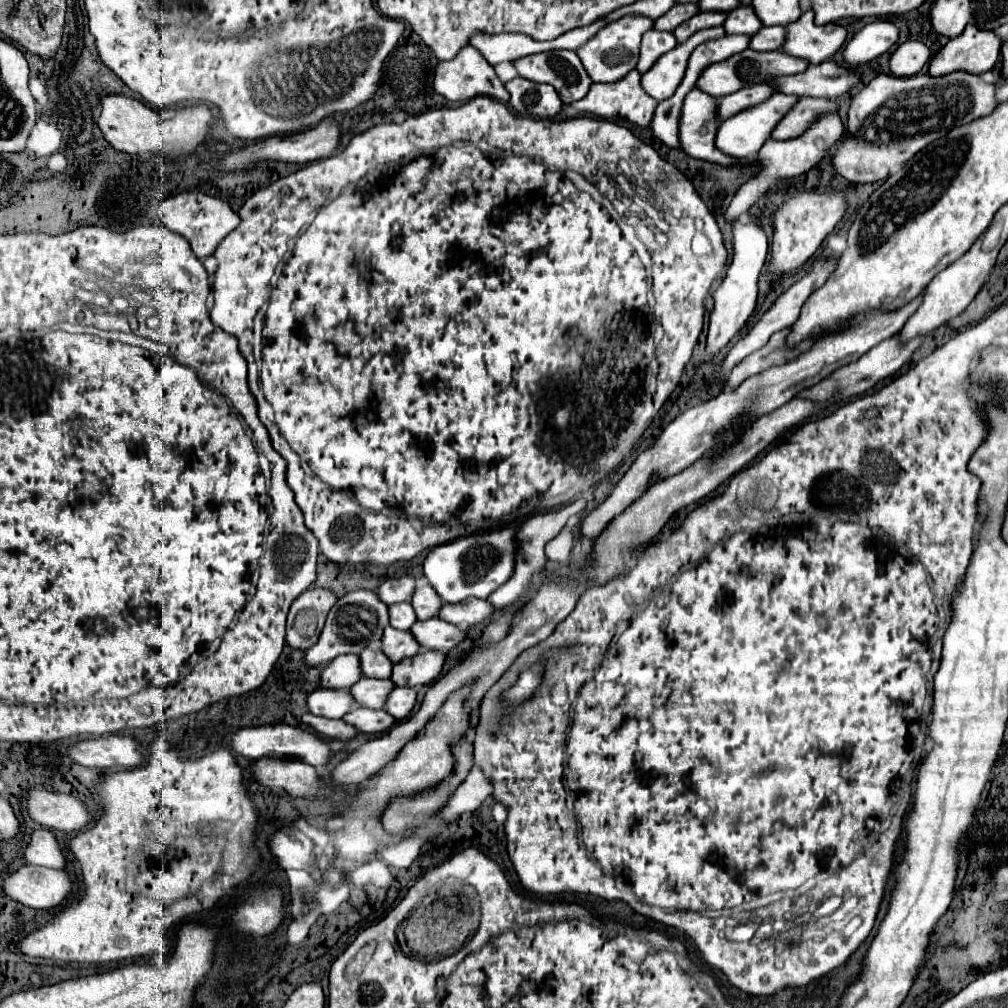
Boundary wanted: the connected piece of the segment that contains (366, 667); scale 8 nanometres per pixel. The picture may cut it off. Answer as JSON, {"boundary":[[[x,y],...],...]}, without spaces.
{"boundary":[[[366,648],[366,652],[360,654],[360,664],[362,664],[362,676],[366,678],[390,678],[392,674],[392,662],[380,650]]]}

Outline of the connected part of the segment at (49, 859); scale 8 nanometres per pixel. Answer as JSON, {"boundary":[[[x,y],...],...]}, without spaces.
{"boundary":[[[38,828],[30,834],[30,840],[22,852],[26,864],[38,864],[46,868],[64,868],[66,858],[64,850],[58,846],[58,840],[50,830]]]}

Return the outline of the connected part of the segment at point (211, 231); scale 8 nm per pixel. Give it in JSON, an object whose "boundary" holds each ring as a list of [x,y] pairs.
{"boundary":[[[180,192],[176,196],[162,200],[158,206],[158,214],[160,214],[162,226],[166,226],[170,232],[184,236],[192,252],[200,260],[206,260],[208,256],[212,256],[218,244],[222,242],[222,238],[240,224],[240,218],[224,200],[208,194],[200,194],[200,192]]]}

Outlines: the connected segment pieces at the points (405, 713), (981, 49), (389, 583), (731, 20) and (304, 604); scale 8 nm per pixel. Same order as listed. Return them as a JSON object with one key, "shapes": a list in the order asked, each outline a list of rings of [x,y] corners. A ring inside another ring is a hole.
{"shapes":[[[[394,688],[390,694],[390,700],[386,702],[386,710],[396,718],[404,720],[410,716],[410,712],[416,706],[416,690],[414,688]]],[[[966,26],[966,30],[958,38],[952,38],[932,58],[932,62],[930,62],[930,76],[944,76],[944,74],[958,72],[958,70],[966,70],[966,72],[974,72],[974,74],[988,72],[998,62],[1000,46],[1002,46],[1002,42],[1000,42],[1000,38],[992,30],[978,30],[976,26]]],[[[412,576],[392,578],[392,580],[386,580],[378,588],[378,596],[380,596],[382,602],[386,602],[390,606],[390,604],[398,604],[398,602],[410,600],[414,588],[416,588],[416,580]]],[[[742,6],[742,8],[736,8],[734,12],[728,12],[724,28],[730,34],[754,36],[762,28],[762,22],[758,20],[758,16],[756,16],[752,6]]],[[[324,588],[302,592],[290,606],[286,624],[286,642],[292,648],[308,650],[318,642],[326,616],[334,606],[336,596]]]]}

